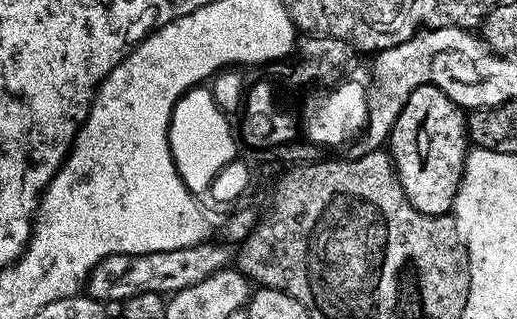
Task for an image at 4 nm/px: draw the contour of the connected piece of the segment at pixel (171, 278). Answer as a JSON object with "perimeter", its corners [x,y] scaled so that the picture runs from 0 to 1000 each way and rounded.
{"perimeter":[[[412,759],[379,762],[377,771],[342,784],[273,790],[267,799],[217,796],[180,834],[180,853],[168,878],[170,934],[201,950],[230,950],[261,918],[308,915],[327,925],[381,890],[412,853],[437,846],[453,815],[449,765]]]}

